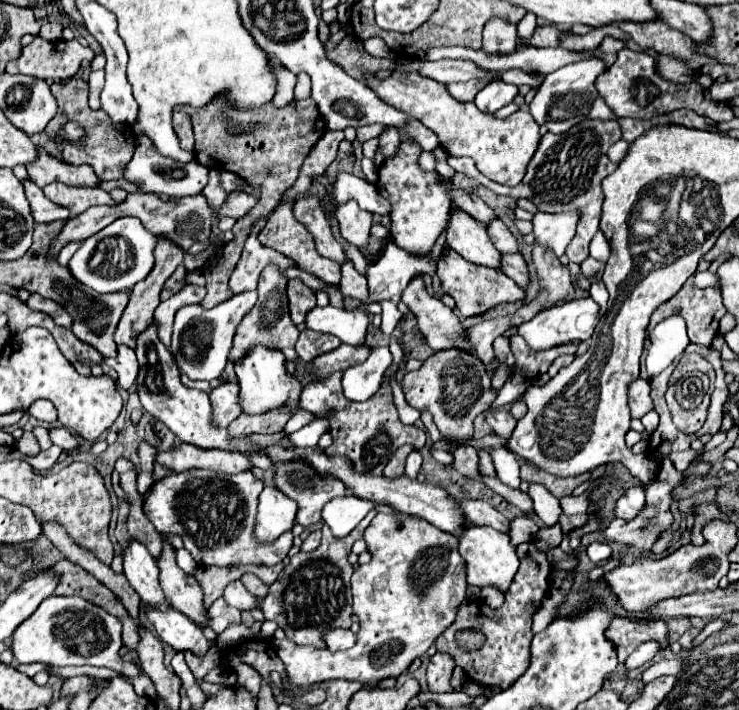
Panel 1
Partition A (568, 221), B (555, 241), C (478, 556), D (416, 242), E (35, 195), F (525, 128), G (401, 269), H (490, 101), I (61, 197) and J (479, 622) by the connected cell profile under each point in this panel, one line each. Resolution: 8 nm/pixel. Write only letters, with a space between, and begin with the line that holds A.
A B
C
D
E
F
G
H
I
J

